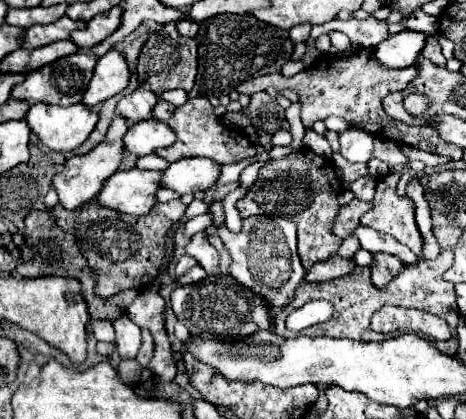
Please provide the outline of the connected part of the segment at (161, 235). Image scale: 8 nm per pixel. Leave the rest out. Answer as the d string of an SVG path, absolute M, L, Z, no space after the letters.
M97 198L89 200L81 208L65 210L61 204L51 208L51 214L61 230L71 232L77 238L77 244L89 264L91 270L97 274L95 294L103 300L111 298L113 294L129 288L143 290L159 274L159 266L171 262L173 252L165 250L165 240L173 232L173 224L185 214L187 206L181 200L171 200L167 204L155 204L153 212L147 216L135 218L129 214L121 214L117 210L105 208L95 202Z

